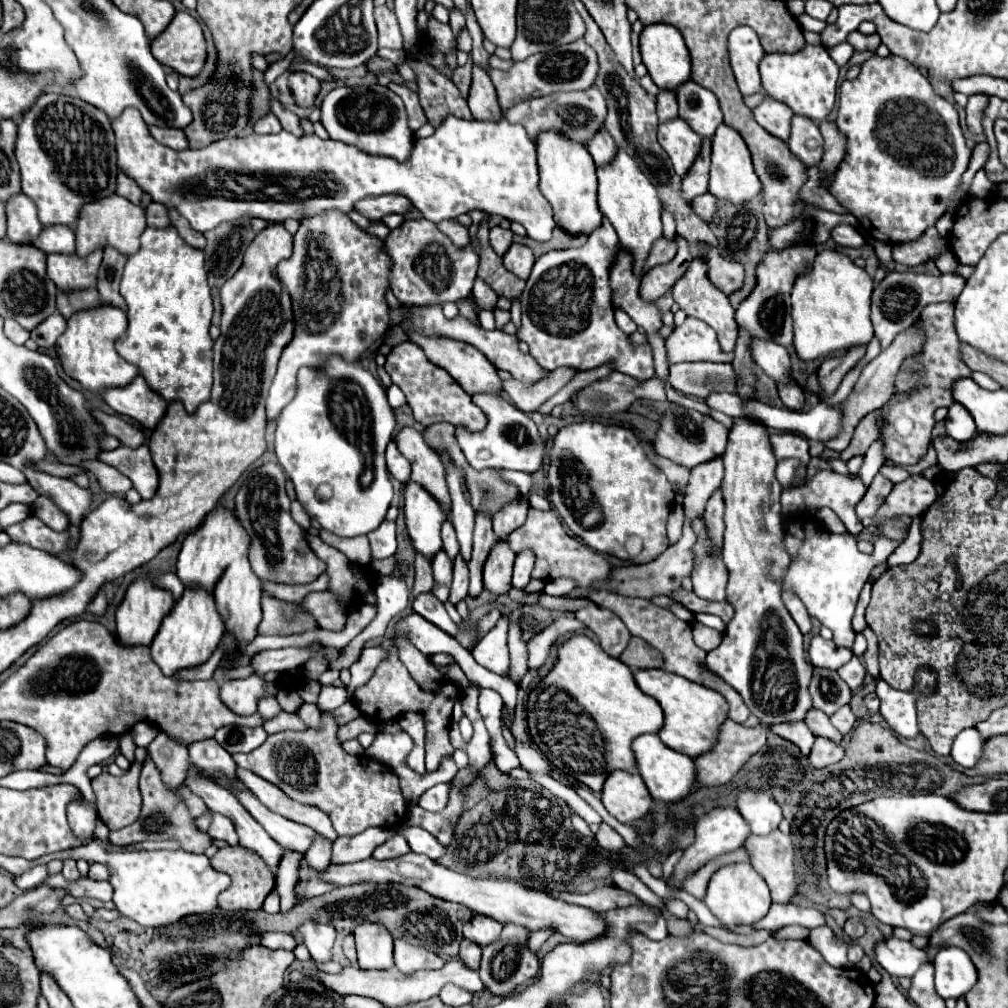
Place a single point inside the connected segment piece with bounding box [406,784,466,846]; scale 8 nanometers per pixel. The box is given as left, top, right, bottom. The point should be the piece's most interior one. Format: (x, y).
(441, 825)

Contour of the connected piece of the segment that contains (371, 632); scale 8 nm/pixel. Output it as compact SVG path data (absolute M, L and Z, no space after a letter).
M382 576L374 588L376 592L376 618L346 646L352 648L354 652L360 652L364 648L364 642L372 640L372 638L384 638L386 626L390 622L390 618L394 618L396 614L406 610L408 604L408 588L404 584L404 578L396 576Z

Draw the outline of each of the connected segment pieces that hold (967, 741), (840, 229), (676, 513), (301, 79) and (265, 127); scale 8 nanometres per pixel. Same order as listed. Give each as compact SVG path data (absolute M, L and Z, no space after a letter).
M966 728L956 736L952 750L950 750L950 756L956 764L960 764L964 768L972 768L980 760L982 750L984 750L984 742L982 742L978 730Z
M834 226L832 240L838 246L850 246L850 248L860 248L866 244L864 236L854 226Z
M674 506L672 512L670 512L670 518L668 518L668 540L670 544L676 544L680 534L682 534L682 522L684 522L684 514L682 514L682 506Z
M294 72L294 74L290 74L288 84L290 84L292 96L294 96L298 106L302 106L302 108L314 106L314 100L316 100L316 96L320 92L320 80L318 78L314 78L310 74Z
M268 114L254 124L256 134L278 134L280 130L282 130L282 126L280 126L278 118L274 118L274 114Z

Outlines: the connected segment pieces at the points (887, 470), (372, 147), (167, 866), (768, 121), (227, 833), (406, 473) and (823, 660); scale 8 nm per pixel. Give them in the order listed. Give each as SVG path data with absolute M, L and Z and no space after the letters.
M884 464L880 468L880 474L886 476L890 482L898 484L898 482L904 482L908 478L908 472L902 468L902 466L894 466L894 464Z
M382 84L334 88L322 100L320 114L320 124L326 128L332 140L358 146L358 150L366 150L366 154L392 156L400 162L410 156L414 134L406 122L406 108L402 100Z
M98 840L74 850L58 852L64 858L84 858L88 862L106 862L112 870L110 884L114 886L112 902L126 916L146 928L160 928L180 922L192 914L212 914L218 908L218 894L230 886L230 876L212 868L204 854L184 850L142 850L142 852L106 852Z
M766 96L766 98L752 110L752 114L754 114L754 120L756 120L766 132L770 132L772 136L776 136L776 138L780 138L780 140L788 140L788 136L790 136L790 120L792 120L794 112L792 112L786 104L778 102L778 100L770 98L770 96Z
M212 812L212 822L210 822L210 828L208 828L208 834L212 838L218 838L218 840L228 842L230 846L236 846L238 844L238 834L234 830L234 824L230 822L230 818L226 818L222 814Z
M394 442L388 444L386 450L386 464L388 464L388 472L400 480L402 484L406 484L410 480L410 462L398 452L398 446Z
M822 636L812 638L808 654L810 654L810 662L816 668L828 668L828 670L838 670L852 658L850 650L838 648L832 640L824 640Z

